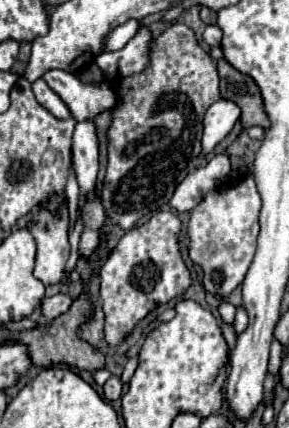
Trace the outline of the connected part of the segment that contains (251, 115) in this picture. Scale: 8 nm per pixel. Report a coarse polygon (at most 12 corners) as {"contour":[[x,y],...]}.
{"contour":[[217,61],[221,97],[241,109],[241,127],[267,129],[261,93],[249,75]]}

